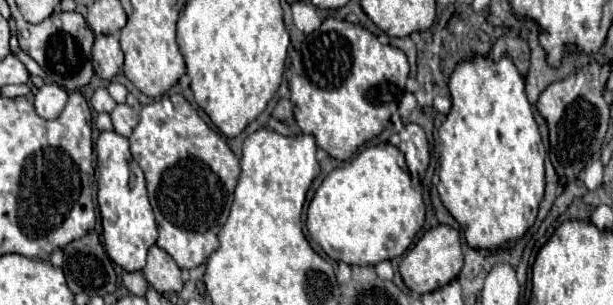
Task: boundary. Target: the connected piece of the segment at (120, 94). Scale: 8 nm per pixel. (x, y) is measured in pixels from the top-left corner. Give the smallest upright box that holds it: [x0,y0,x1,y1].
[108,83,128,103]

